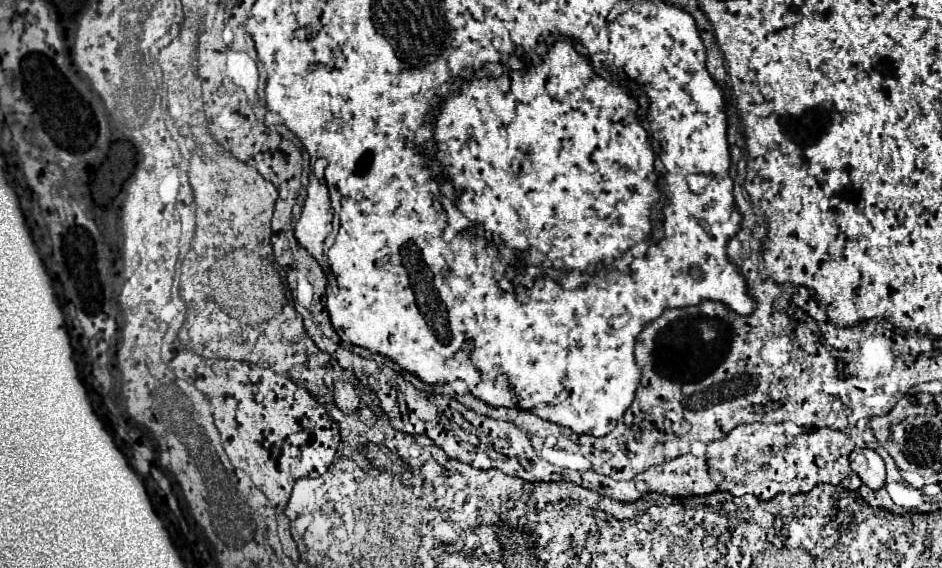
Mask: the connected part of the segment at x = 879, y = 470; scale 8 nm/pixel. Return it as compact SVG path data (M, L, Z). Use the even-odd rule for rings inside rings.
M854 449L850 453L852 471L870 487L880 489L886 479L886 465L884 459L874 449Z

